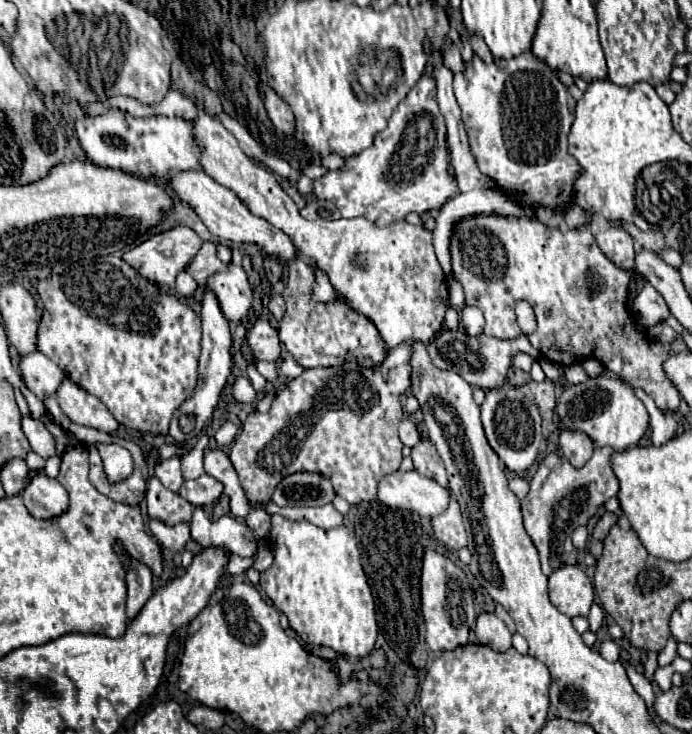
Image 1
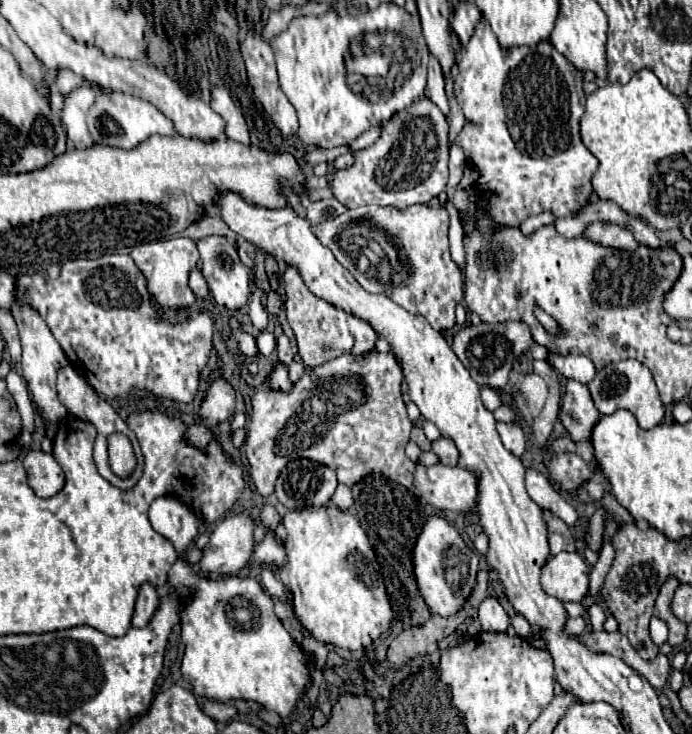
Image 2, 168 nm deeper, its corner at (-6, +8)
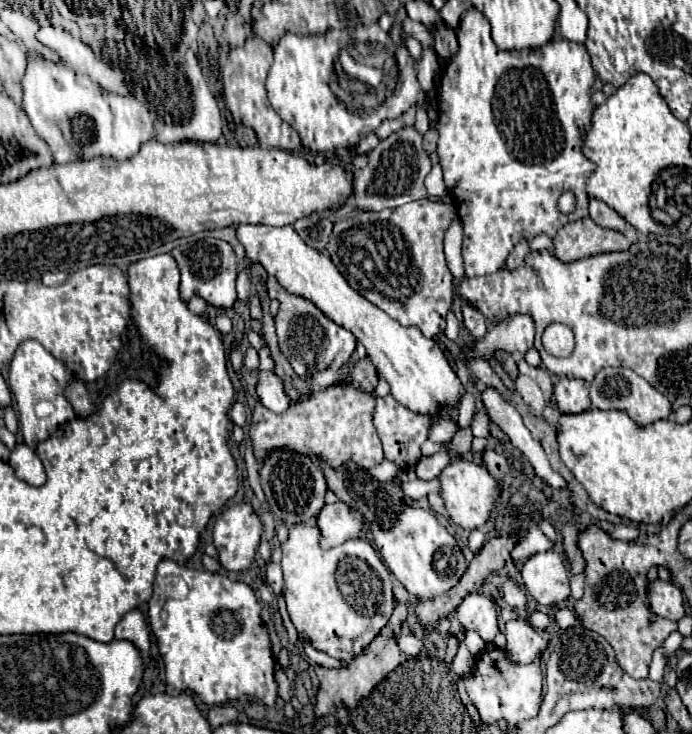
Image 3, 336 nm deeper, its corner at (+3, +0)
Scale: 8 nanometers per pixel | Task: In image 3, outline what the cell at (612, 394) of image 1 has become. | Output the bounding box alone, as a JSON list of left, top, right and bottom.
[590,368,670,426]

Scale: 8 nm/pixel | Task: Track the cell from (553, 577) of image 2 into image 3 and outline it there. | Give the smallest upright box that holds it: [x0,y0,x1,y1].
[522,550,570,606]

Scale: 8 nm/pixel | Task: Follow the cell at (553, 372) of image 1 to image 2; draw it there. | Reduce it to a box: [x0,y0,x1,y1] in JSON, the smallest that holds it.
[559,380,601,444]

